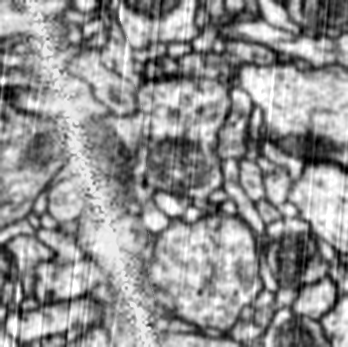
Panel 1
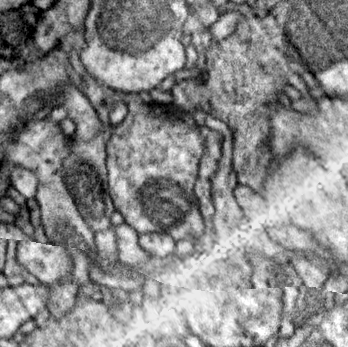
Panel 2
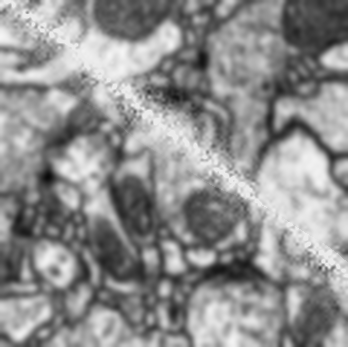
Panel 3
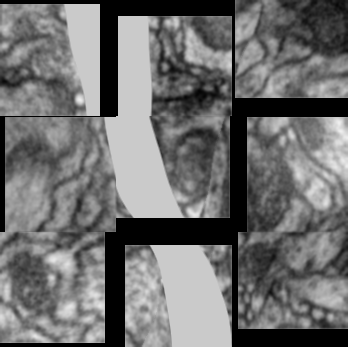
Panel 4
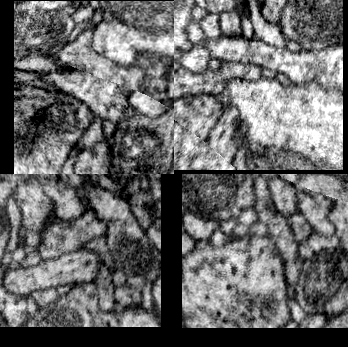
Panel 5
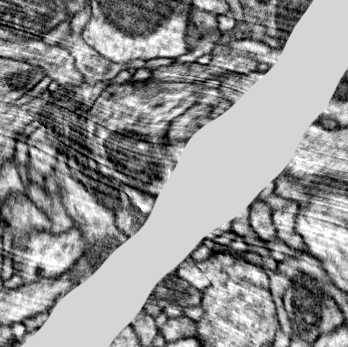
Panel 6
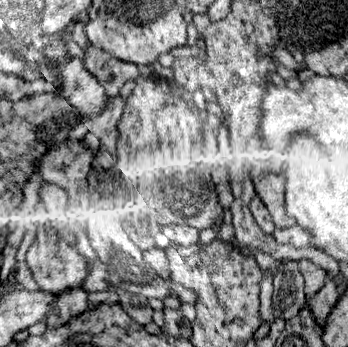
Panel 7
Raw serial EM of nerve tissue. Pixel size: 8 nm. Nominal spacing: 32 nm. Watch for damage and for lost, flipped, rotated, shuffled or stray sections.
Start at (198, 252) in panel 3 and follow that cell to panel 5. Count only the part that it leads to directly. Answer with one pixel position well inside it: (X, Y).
(196, 228)

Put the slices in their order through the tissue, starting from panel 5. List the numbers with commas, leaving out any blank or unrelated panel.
5, 1, 6, 4, 7, 2, 3

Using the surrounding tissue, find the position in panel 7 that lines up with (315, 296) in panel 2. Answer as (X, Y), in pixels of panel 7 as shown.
(288, 289)

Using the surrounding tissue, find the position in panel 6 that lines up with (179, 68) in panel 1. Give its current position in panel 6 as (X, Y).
(150, 76)

